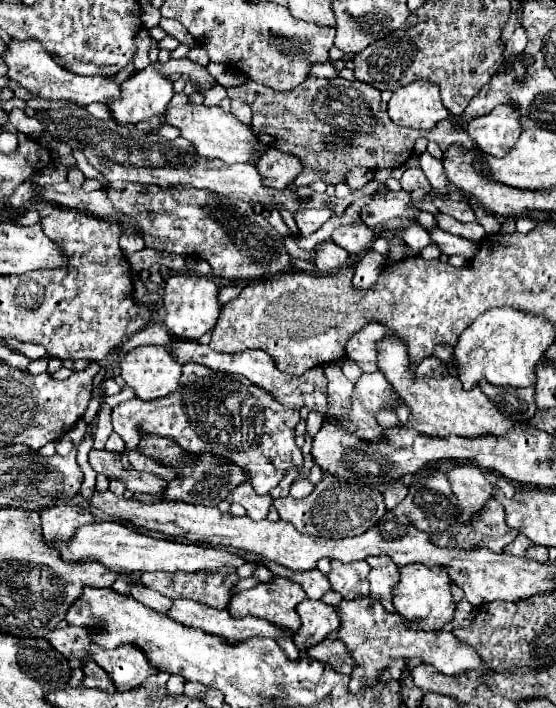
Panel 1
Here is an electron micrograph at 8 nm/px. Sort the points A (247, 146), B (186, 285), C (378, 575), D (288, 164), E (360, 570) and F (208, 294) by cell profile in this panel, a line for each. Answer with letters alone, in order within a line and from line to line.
A
B F
C
D
E

